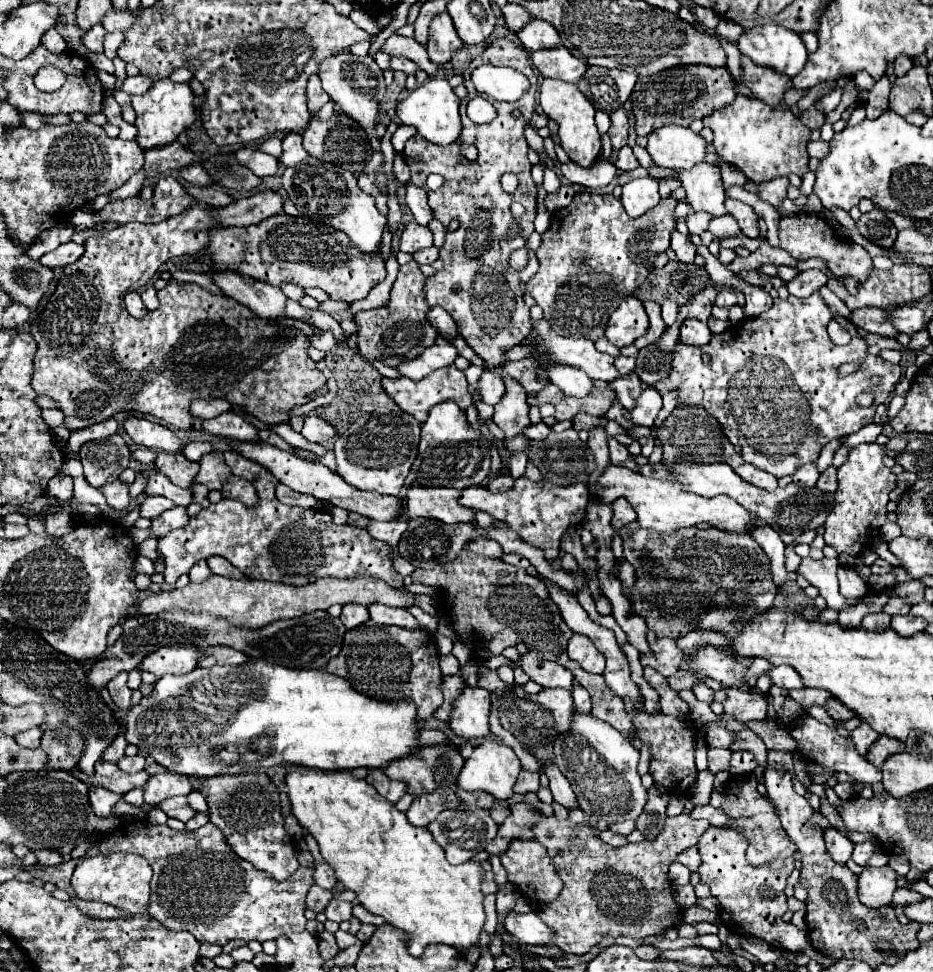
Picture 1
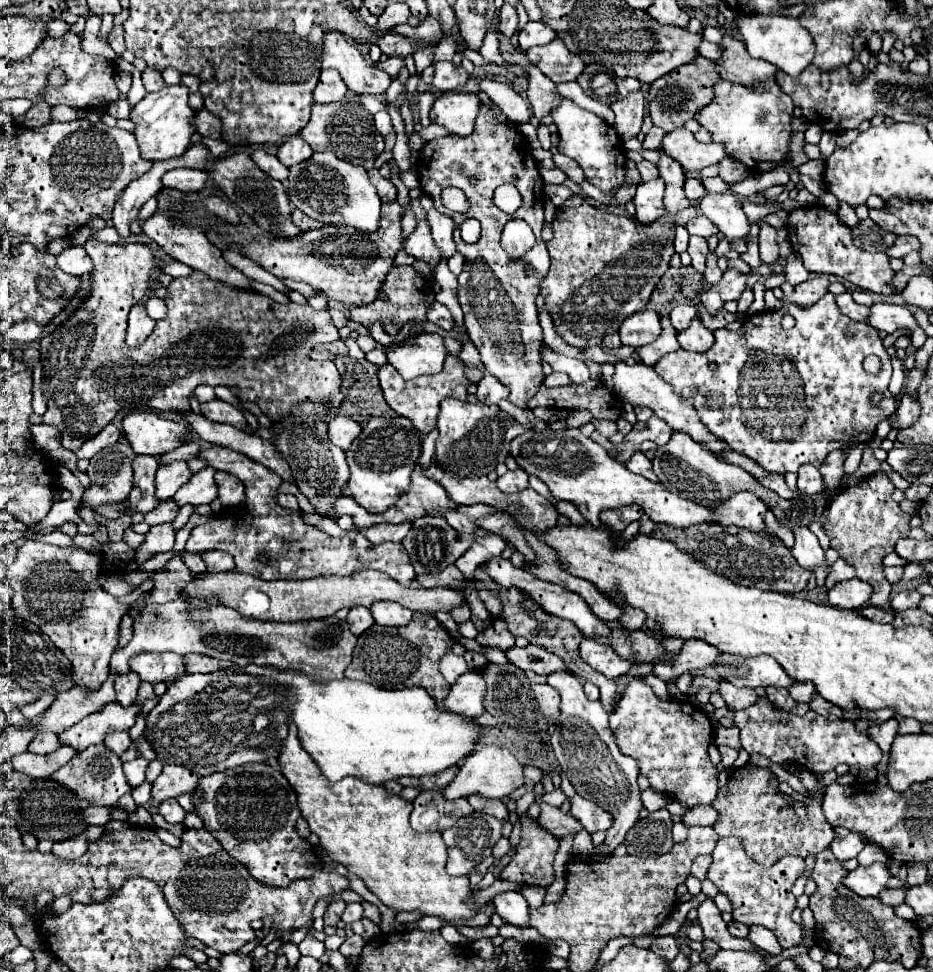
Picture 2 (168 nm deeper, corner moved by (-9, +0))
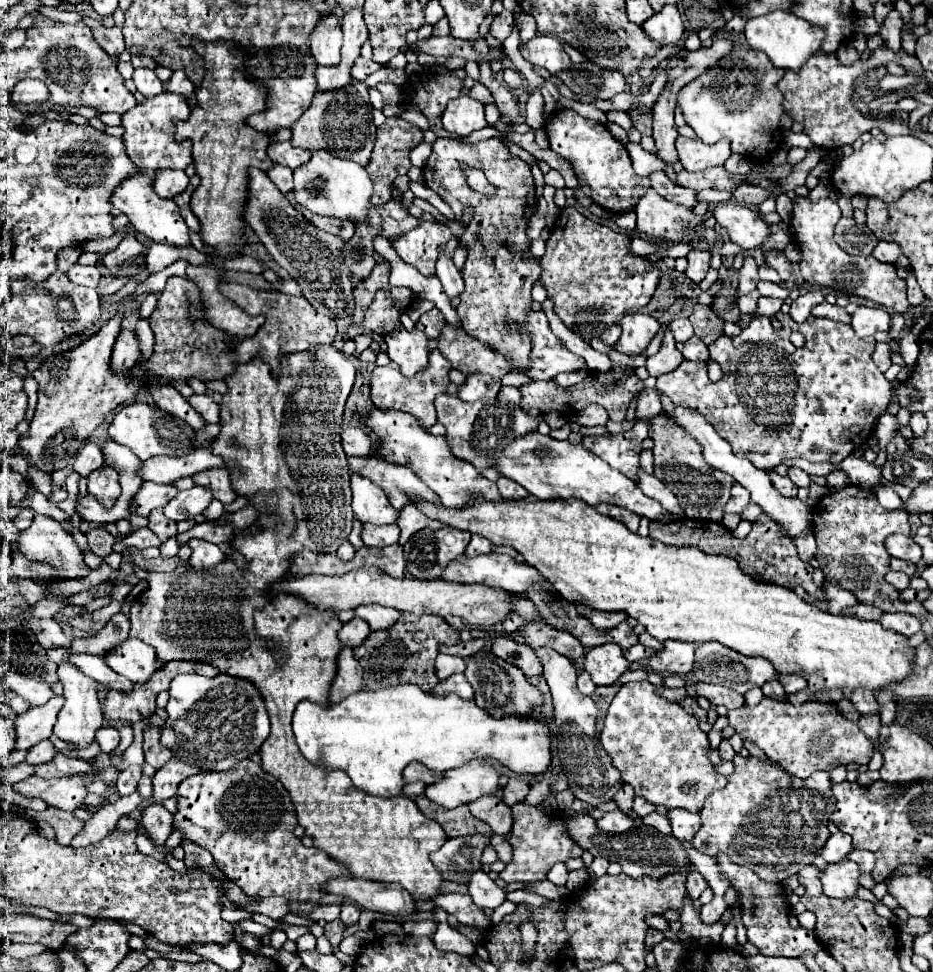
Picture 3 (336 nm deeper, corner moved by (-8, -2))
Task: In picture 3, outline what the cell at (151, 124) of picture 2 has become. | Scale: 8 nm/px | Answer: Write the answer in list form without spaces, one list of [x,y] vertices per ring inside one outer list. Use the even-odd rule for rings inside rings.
[[[160,93],[156,97],[148,97],[144,103],[138,103],[134,109],[122,115],[124,135],[122,141],[126,145],[126,153],[132,163],[144,171],[160,171],[160,169],[186,169],[192,163],[192,145],[176,143],[176,123],[186,121],[190,115],[188,103],[184,97],[174,93]]]

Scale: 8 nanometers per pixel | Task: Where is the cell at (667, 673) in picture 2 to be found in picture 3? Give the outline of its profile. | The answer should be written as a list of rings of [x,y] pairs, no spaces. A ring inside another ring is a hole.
[[[666,641],[664,649],[648,657],[648,665],[652,671],[660,673],[676,673],[688,675],[694,667],[694,651],[696,643],[682,643],[682,641]]]

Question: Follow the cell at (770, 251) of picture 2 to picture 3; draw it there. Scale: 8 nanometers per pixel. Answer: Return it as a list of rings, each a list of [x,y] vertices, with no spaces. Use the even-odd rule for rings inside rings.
[[[778,251],[776,255],[774,253],[768,253],[766,255],[766,265],[770,265],[772,269],[776,269],[780,273],[780,279],[782,281],[790,281],[792,279],[792,263],[784,257],[782,251]]]

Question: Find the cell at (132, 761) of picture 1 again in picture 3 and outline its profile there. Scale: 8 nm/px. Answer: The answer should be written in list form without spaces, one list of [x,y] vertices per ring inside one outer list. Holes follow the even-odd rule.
[[[130,765],[128,769],[124,769],[120,775],[118,775],[118,793],[120,795],[132,795],[138,787],[138,781],[142,777],[142,771],[140,771],[140,765]]]

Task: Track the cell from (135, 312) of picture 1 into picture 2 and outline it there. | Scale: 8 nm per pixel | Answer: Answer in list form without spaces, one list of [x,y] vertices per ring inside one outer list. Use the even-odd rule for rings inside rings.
[[[143,303],[133,305],[133,307],[131,307],[131,313],[129,313],[127,345],[129,345],[129,347],[141,345],[141,343],[151,335],[153,329],[155,329],[155,321],[147,315],[145,305],[143,305]]]

